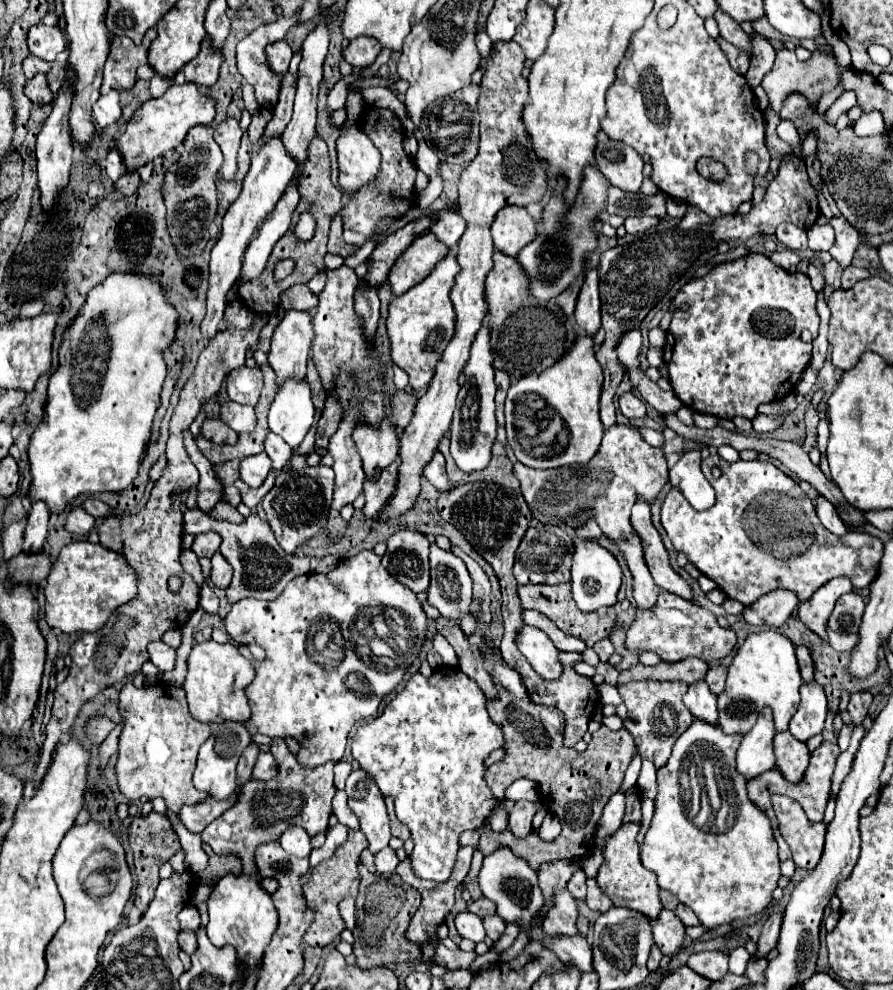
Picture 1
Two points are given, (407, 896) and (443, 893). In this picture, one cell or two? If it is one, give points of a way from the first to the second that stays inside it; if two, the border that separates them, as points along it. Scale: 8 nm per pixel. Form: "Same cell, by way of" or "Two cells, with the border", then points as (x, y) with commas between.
Two cells, with the border (395, 873), (406, 884), (418, 890), (420, 896), (422, 896), (422, 904), (420, 904), (416, 914), (412, 916), (412, 921), (406, 932), (407, 936)

